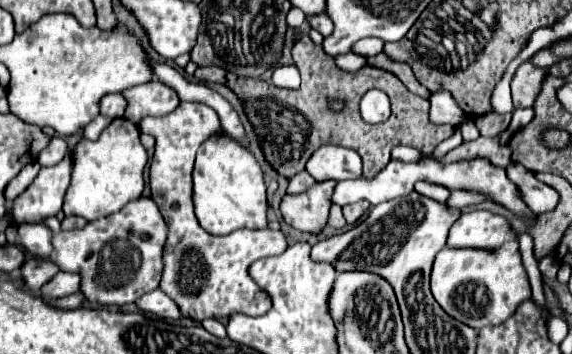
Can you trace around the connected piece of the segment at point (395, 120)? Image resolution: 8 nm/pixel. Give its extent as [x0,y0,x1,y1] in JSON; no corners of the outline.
[195,35,453,179]

